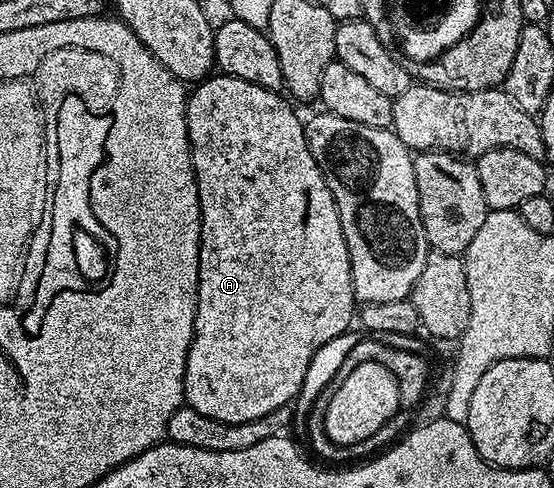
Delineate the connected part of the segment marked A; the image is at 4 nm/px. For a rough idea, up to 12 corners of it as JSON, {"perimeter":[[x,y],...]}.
{"perimeter":[[187,98],[201,231],[183,399],[249,423],[353,325],[301,117]]}

